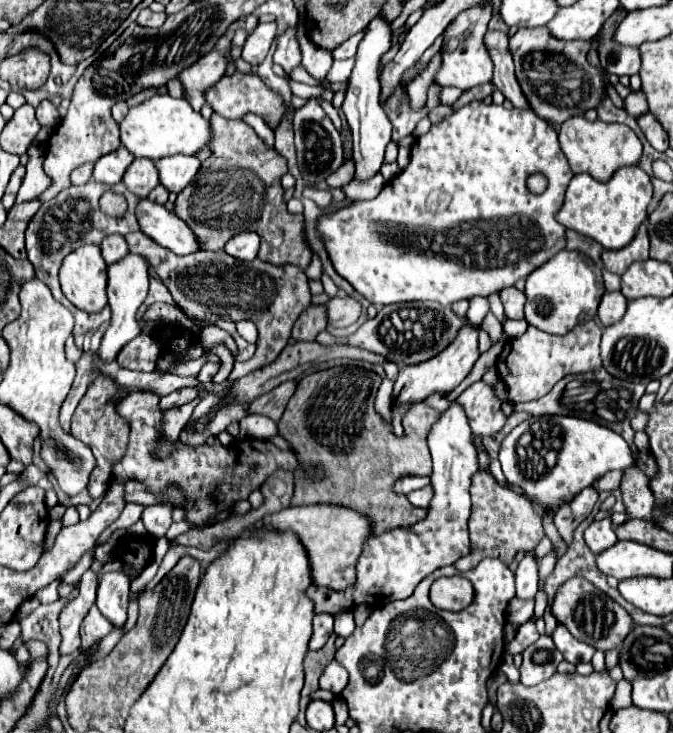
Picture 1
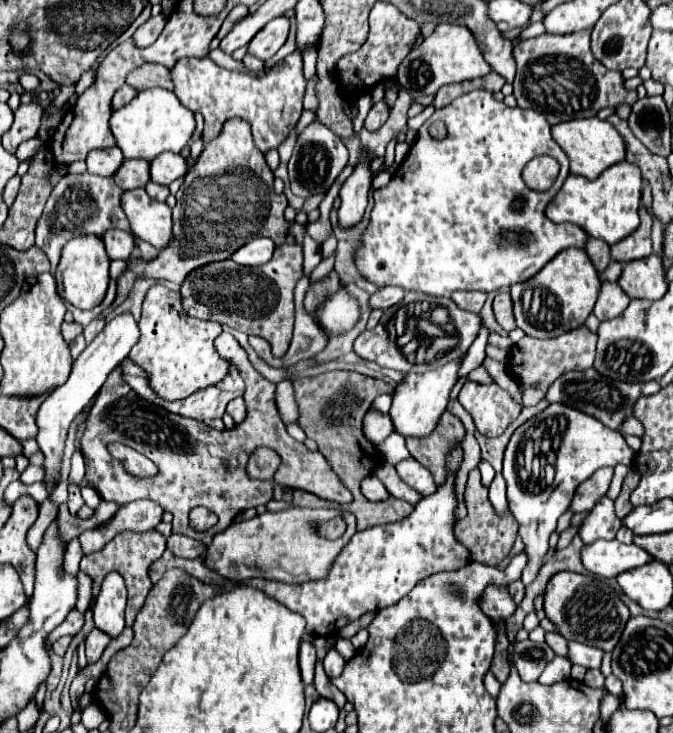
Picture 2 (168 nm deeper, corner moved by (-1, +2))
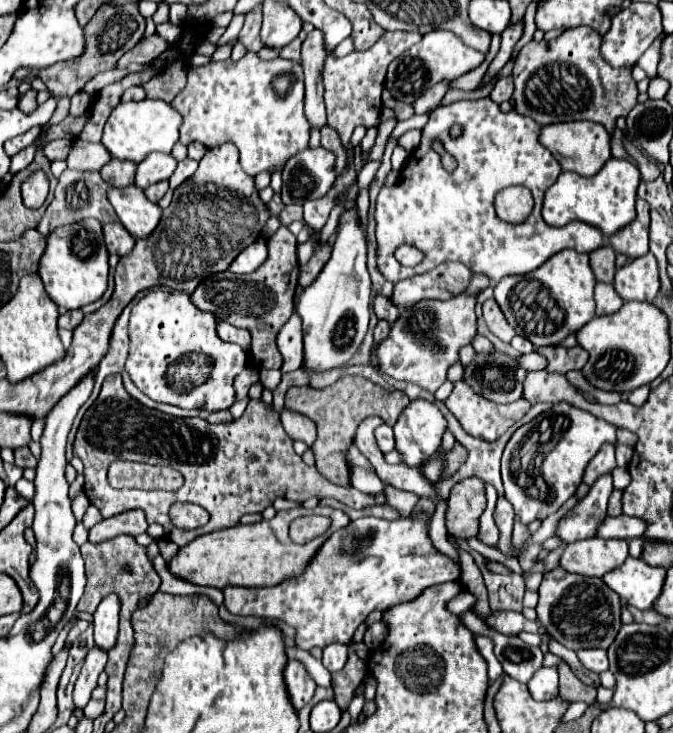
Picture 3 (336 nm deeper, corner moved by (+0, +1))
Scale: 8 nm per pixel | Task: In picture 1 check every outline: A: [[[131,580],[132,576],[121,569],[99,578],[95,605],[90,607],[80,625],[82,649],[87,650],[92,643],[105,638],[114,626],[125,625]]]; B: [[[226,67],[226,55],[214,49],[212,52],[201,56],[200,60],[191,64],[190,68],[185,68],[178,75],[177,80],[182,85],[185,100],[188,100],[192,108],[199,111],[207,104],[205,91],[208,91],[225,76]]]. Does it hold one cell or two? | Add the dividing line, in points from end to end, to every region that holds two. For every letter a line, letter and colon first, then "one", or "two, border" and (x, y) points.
A: two, border (95, 604), (97, 609), (114, 625)
B: one

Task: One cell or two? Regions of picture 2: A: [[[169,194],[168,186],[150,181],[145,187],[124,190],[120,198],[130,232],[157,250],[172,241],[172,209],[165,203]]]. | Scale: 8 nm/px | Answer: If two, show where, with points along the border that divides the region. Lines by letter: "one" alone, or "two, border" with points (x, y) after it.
A: two, border (145, 187), (144, 189), (153, 199), (164, 202)

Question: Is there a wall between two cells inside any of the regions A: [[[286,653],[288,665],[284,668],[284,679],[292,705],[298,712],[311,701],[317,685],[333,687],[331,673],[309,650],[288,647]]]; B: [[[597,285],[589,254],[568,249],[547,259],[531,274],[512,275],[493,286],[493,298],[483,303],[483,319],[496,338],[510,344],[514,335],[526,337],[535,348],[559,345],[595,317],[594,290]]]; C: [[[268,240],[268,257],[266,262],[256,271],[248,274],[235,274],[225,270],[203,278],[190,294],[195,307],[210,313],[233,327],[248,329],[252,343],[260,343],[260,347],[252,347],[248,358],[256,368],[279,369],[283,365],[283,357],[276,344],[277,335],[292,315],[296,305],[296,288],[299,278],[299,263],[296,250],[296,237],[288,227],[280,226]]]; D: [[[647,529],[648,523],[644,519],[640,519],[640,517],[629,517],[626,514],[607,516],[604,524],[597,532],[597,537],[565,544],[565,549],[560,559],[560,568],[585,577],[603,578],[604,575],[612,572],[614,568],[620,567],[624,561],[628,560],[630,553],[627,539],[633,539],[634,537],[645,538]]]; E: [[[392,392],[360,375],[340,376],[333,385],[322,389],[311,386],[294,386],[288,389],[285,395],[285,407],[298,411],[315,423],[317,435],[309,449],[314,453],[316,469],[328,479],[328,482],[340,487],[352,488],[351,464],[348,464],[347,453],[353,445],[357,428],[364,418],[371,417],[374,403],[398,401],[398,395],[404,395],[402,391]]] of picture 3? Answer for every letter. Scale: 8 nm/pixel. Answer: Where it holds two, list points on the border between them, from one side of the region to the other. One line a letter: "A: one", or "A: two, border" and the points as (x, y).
A: two, border (288, 660), (292, 658), (298, 659), (305, 667), (309, 676), (317, 684)
B: two, border (493, 298), (504, 315), (516, 333)
C: one
D: two, border (597, 536), (612, 538), (626, 540)
E: one

